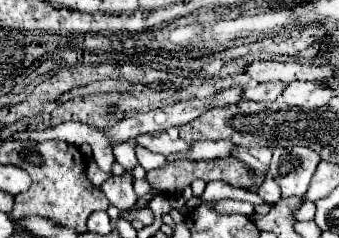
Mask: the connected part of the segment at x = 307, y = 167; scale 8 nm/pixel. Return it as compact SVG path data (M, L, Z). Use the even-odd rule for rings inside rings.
M310 147L274 149L270 173L280 185L282 197L304 197L318 163L320 155Z

